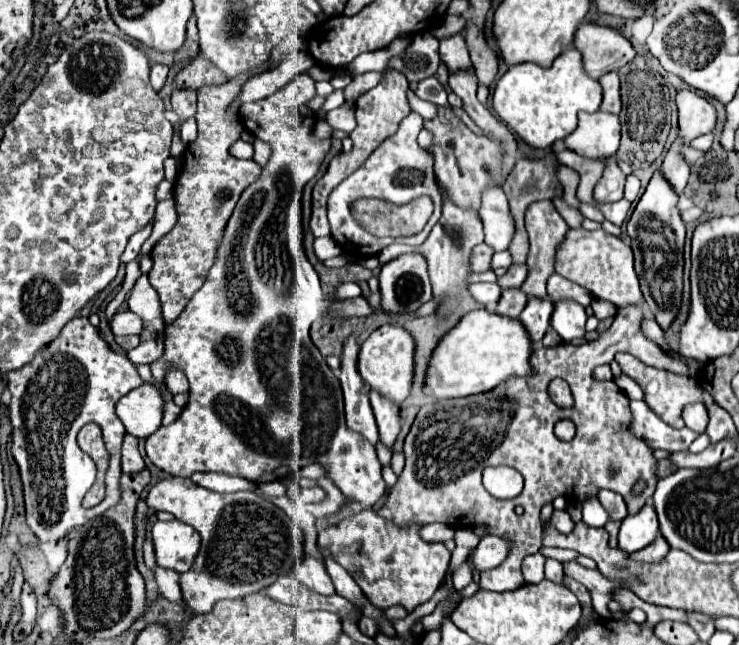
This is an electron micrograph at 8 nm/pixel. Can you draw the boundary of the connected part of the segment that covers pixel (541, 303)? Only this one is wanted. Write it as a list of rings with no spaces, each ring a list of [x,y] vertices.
[[[529,298],[525,310],[519,314],[519,322],[523,322],[525,330],[529,330],[529,338],[533,344],[537,344],[547,328],[549,328],[549,320],[551,320],[551,312],[553,312],[553,304],[549,300],[539,300],[539,298]]]

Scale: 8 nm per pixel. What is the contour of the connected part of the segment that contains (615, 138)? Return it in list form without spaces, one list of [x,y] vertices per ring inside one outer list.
[[[581,112],[579,124],[565,138],[565,146],[589,160],[603,160],[615,156],[619,148],[621,124],[615,114],[609,112]]]

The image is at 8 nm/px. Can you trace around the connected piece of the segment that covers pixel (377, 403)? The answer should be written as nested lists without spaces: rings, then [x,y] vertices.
[[[371,390],[369,398],[371,398],[371,408],[373,408],[373,414],[375,414],[379,430],[379,440],[385,446],[393,446],[393,442],[395,442],[399,430],[401,430],[401,424],[399,424],[399,404],[379,396],[375,390]]]

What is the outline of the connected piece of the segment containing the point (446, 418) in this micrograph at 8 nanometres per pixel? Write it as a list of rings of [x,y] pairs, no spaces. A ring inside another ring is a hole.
[[[641,306],[621,308],[611,328],[601,332],[591,342],[585,342],[579,346],[559,344],[555,348],[545,348],[545,346],[537,348],[529,360],[533,366],[533,374],[525,378],[525,384],[523,384],[523,378],[511,378],[509,382],[501,382],[497,390],[489,390],[489,394],[473,394],[473,398],[453,398],[445,402],[437,400],[437,402],[425,404],[417,412],[411,424],[411,430],[403,442],[405,468],[401,476],[397,478],[397,484],[389,490],[387,502],[377,514],[381,518],[391,520],[399,528],[407,528],[411,524],[433,524],[433,522],[453,524],[459,528],[485,526],[487,534],[501,536],[513,542],[513,550],[509,550],[509,558],[505,558],[501,566],[481,574],[479,586],[485,590],[495,590],[495,592],[515,590],[517,586],[525,582],[521,574],[521,560],[529,554],[535,554],[541,548],[539,512],[553,498],[563,496],[563,498],[569,498],[569,502],[585,502],[587,498],[595,498],[601,488],[607,488],[625,498],[629,514],[637,514],[641,506],[649,502],[657,486],[657,458],[653,456],[651,446],[641,442],[641,438],[633,438],[633,434],[629,434],[629,398],[617,388],[615,382],[597,382],[593,378],[593,368],[599,364],[609,364],[617,352],[631,352],[631,354],[637,352],[637,358],[647,362],[649,366],[657,366],[677,374],[687,374],[687,366],[683,362],[667,356],[655,342],[643,336],[639,328],[641,320],[643,320]],[[553,378],[563,378],[571,386],[571,392],[575,398],[575,404],[571,408],[555,408],[555,404],[551,402],[547,394],[547,386]],[[557,420],[571,420],[575,424],[577,432],[571,442],[563,442],[555,438],[553,426],[557,424]],[[485,466],[517,468],[517,472],[521,472],[521,476],[525,478],[523,492],[513,500],[493,500],[493,496],[481,484],[481,472],[485,470]],[[637,480],[645,480],[647,488],[641,496],[637,496],[635,500],[629,500],[631,488]],[[517,504],[525,508],[523,516],[515,514],[513,508]]]

